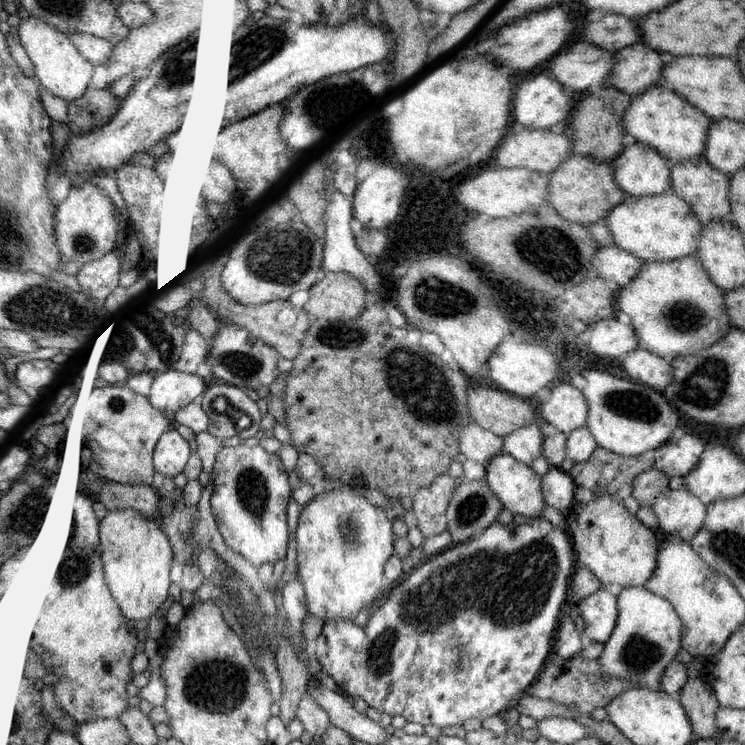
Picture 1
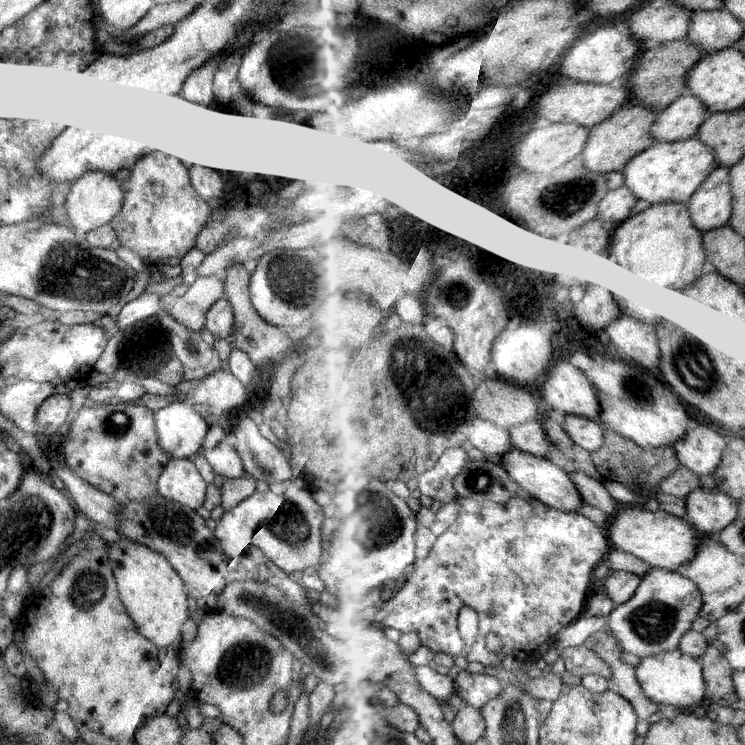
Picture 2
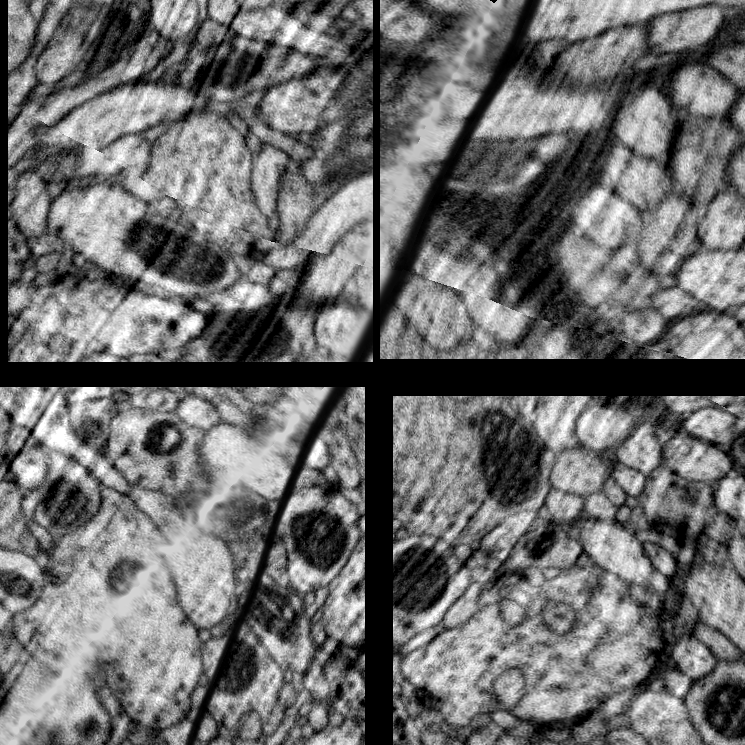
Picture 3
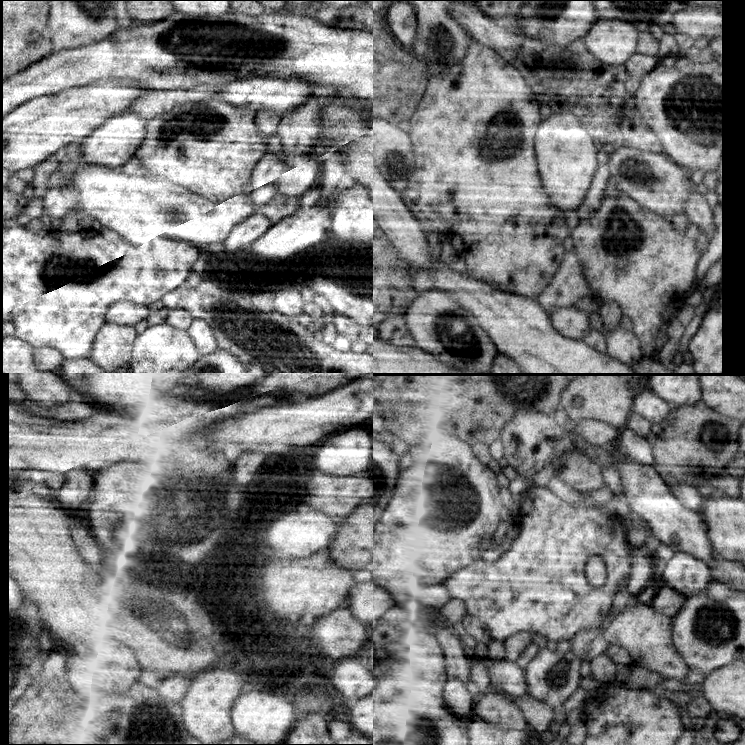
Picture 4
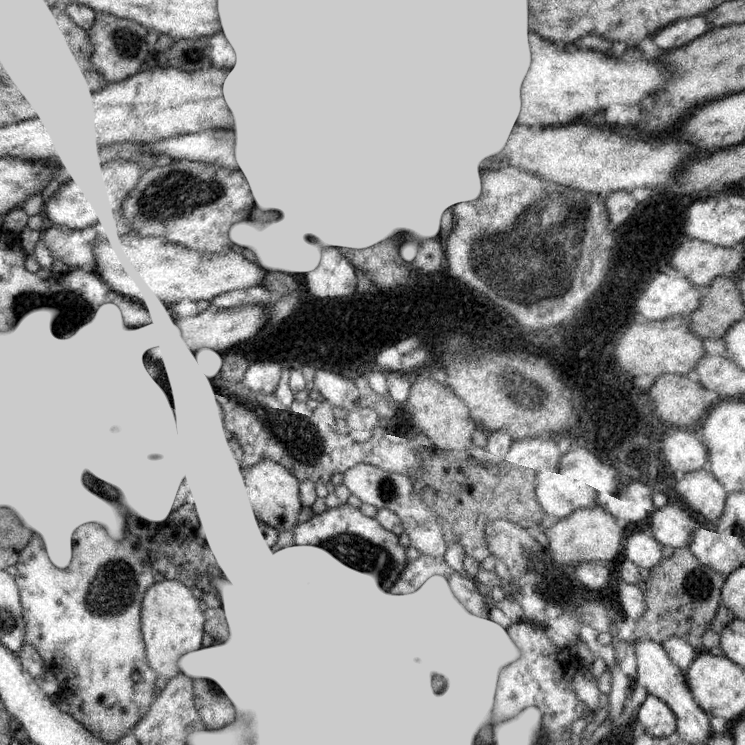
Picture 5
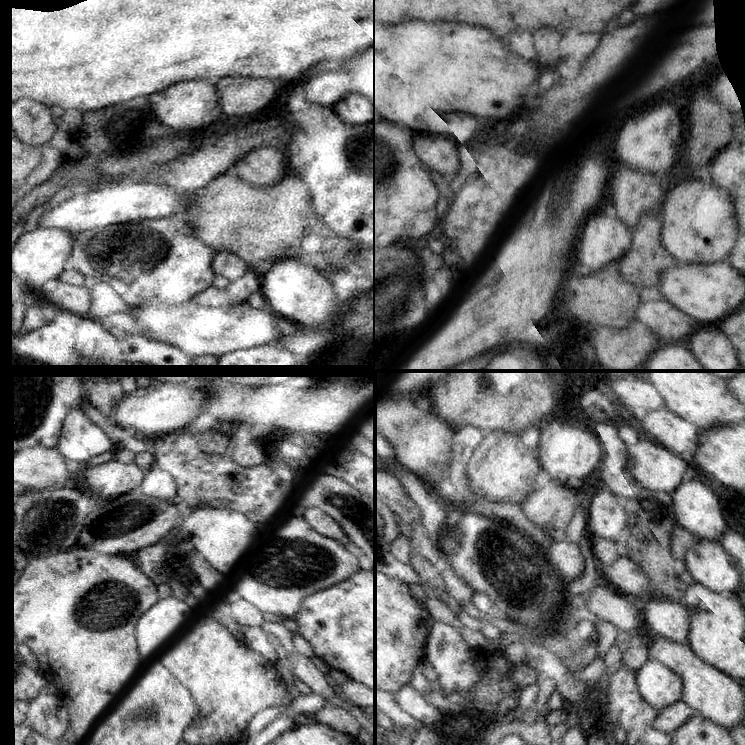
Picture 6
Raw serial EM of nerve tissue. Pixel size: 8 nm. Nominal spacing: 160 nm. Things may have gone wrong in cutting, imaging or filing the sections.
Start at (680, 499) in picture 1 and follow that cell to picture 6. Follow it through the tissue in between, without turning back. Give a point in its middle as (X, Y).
(710, 564)

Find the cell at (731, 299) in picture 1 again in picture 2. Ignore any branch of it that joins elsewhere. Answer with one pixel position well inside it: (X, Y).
(726, 253)

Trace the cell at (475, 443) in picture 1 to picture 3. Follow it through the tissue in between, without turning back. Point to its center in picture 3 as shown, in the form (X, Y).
(564, 508)

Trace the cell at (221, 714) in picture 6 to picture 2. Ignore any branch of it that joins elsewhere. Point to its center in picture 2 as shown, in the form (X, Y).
(236, 664)

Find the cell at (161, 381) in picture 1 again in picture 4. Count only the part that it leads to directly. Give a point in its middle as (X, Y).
(563, 13)

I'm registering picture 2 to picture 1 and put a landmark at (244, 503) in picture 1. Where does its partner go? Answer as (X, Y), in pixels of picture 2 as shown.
(276, 522)

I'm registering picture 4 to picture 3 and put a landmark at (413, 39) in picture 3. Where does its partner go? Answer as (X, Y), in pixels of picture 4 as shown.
(46, 383)

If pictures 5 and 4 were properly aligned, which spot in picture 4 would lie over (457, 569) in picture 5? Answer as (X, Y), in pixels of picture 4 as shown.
(467, 454)

